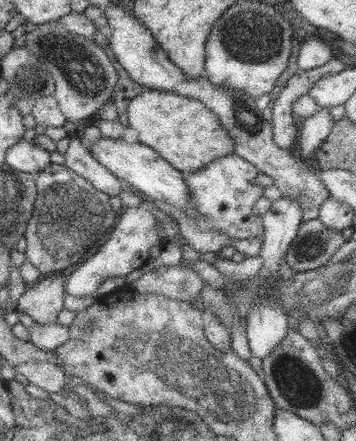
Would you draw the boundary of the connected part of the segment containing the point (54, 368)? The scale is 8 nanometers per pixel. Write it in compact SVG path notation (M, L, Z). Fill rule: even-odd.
M31 361L16 366L17 372L24 374L31 384L47 391L50 394L57 394L63 391L65 383L69 382L61 367L49 361Z

